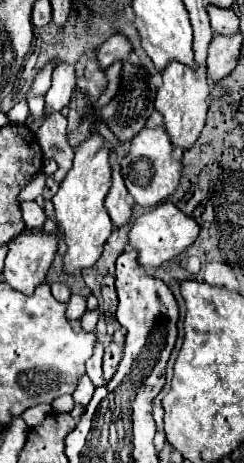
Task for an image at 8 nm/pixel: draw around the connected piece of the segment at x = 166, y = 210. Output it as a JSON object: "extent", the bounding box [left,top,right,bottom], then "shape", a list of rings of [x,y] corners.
{"extent":[129,202,199,268],"shape":[[[163,202],[155,206],[153,212],[139,216],[129,230],[129,242],[139,252],[139,262],[143,266],[153,266],[153,268],[185,252],[197,240],[197,236],[199,236],[199,224],[187,214],[183,214],[173,202]]]}

